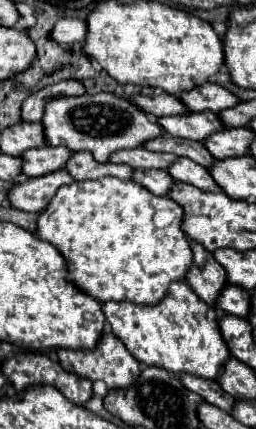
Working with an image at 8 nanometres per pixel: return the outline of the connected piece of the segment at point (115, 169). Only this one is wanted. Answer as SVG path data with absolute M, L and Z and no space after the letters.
M74 152L66 162L66 172L74 180L96 180L104 176L116 176L120 180L130 180L132 168L126 164L112 164L112 162L94 162L86 152Z

